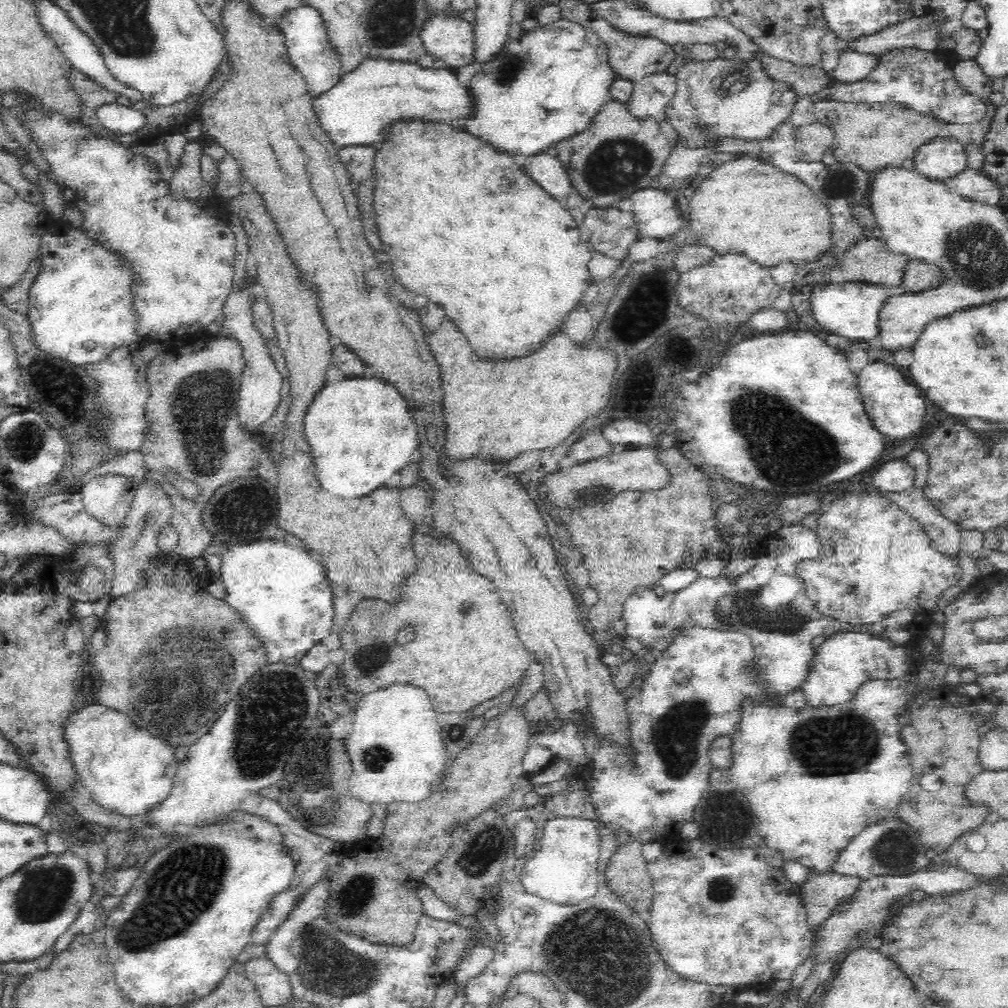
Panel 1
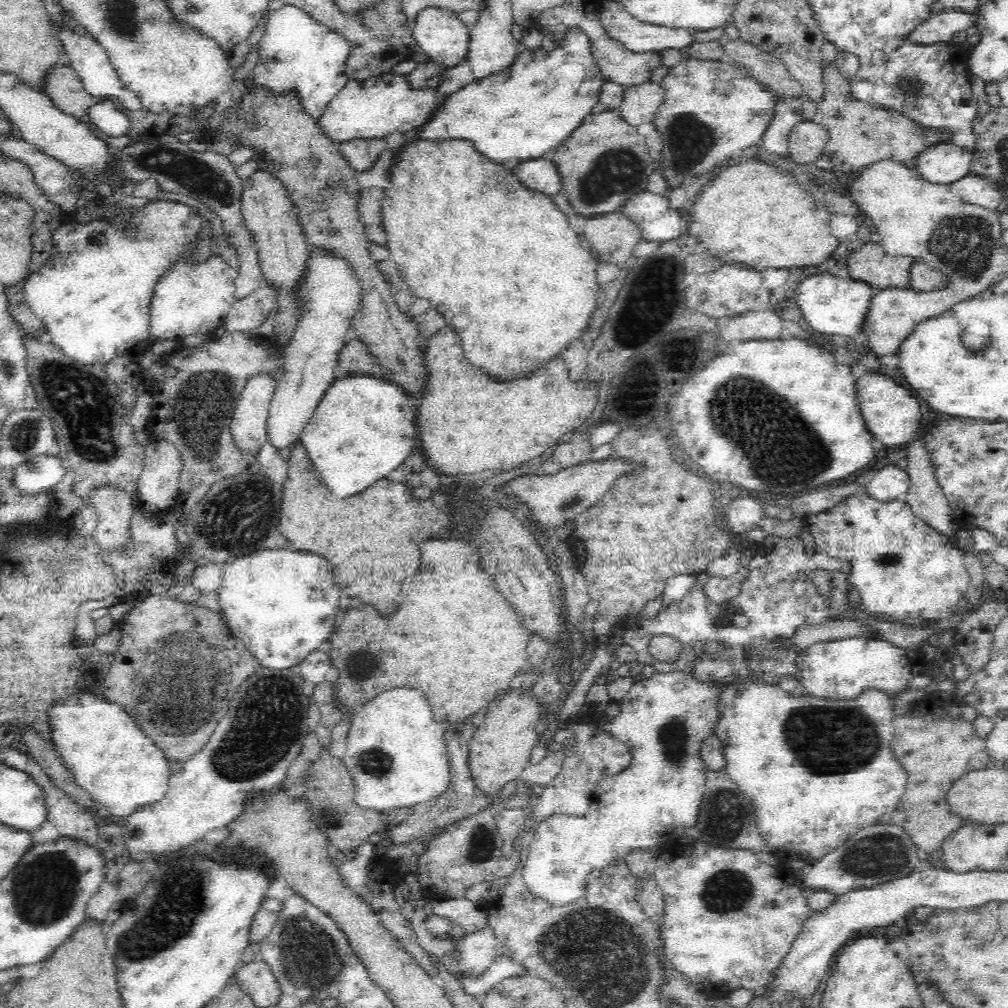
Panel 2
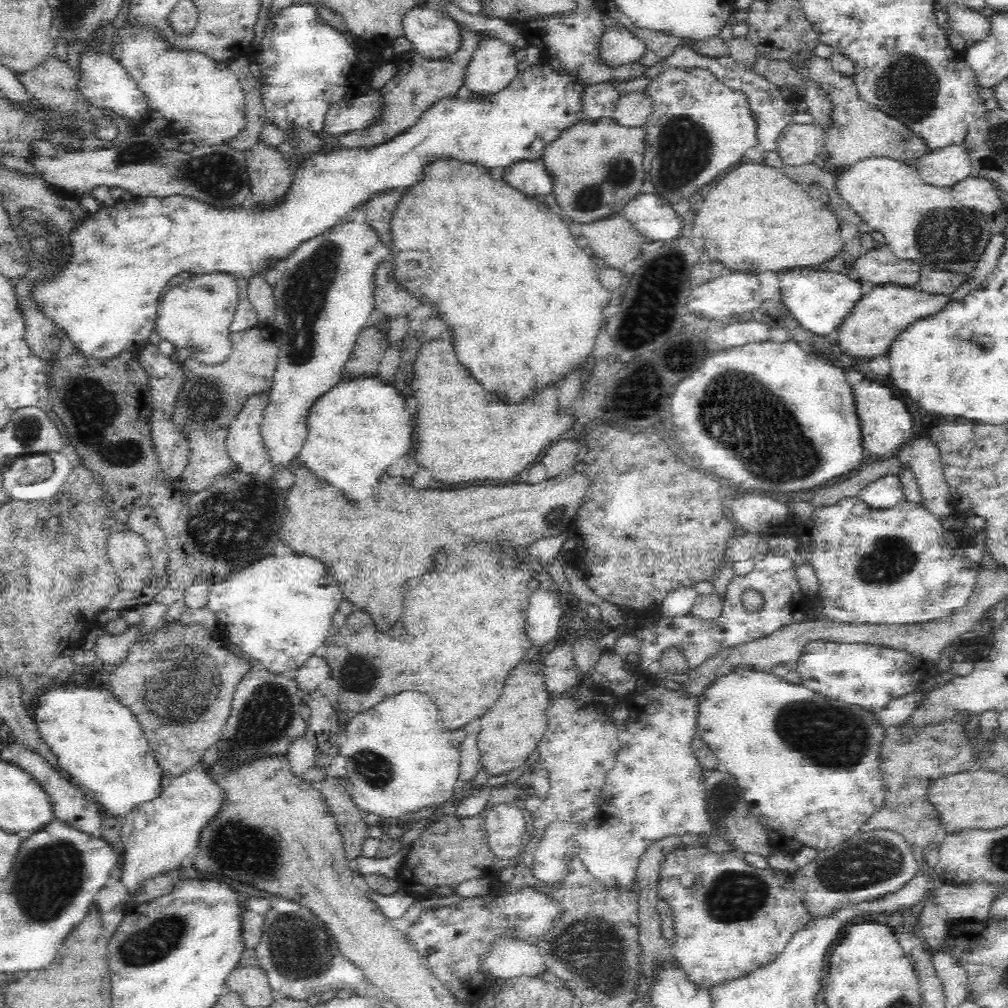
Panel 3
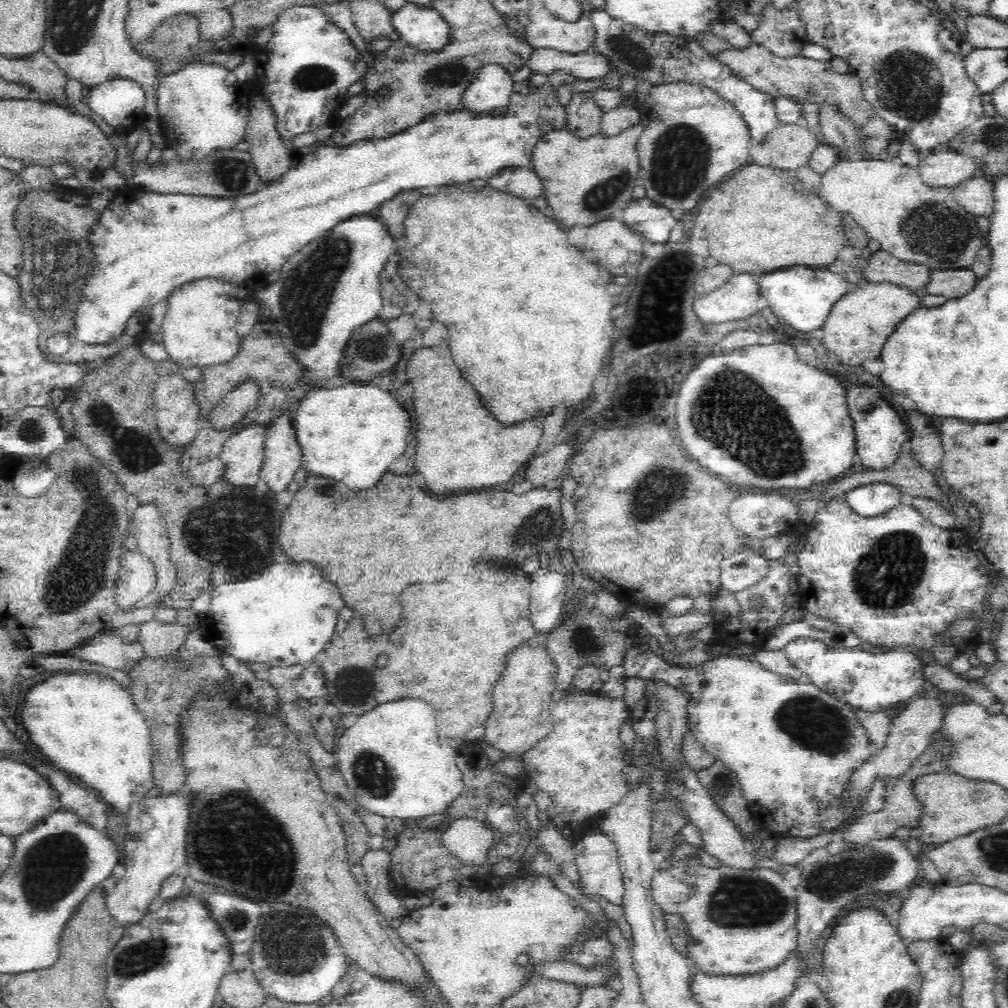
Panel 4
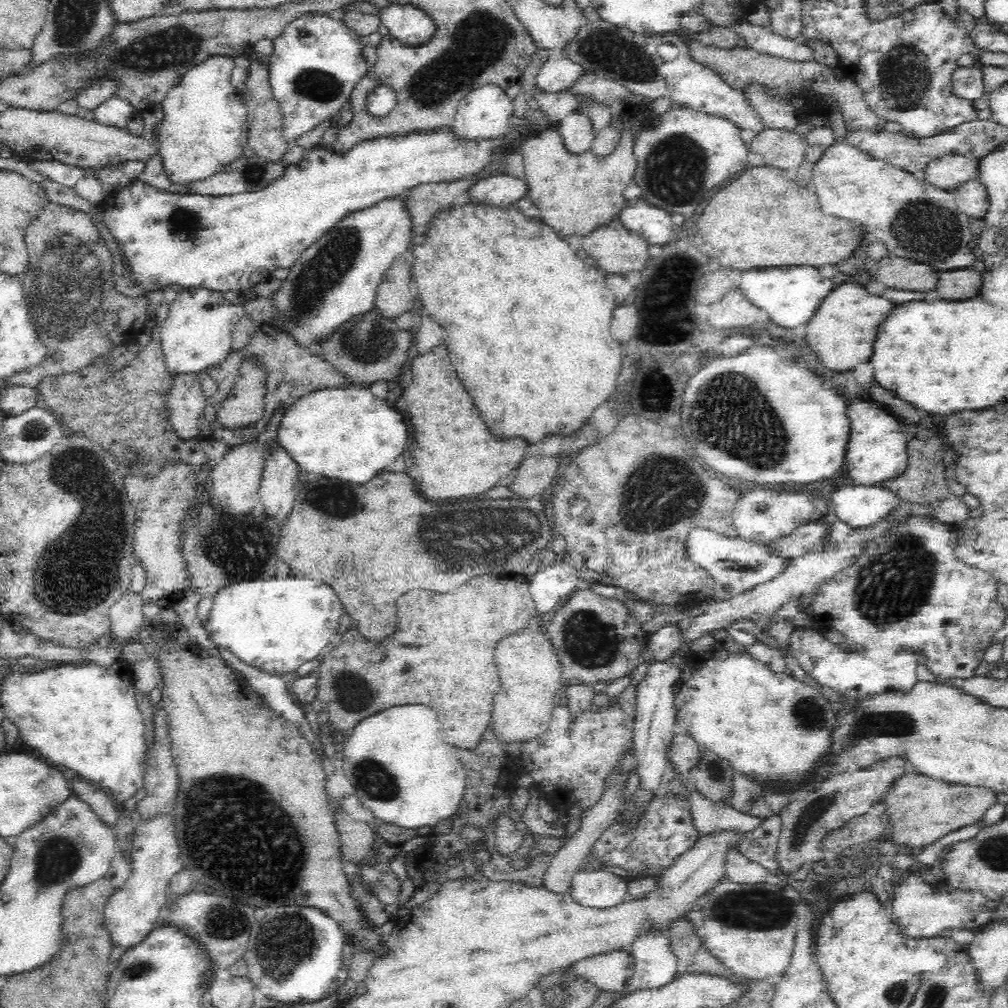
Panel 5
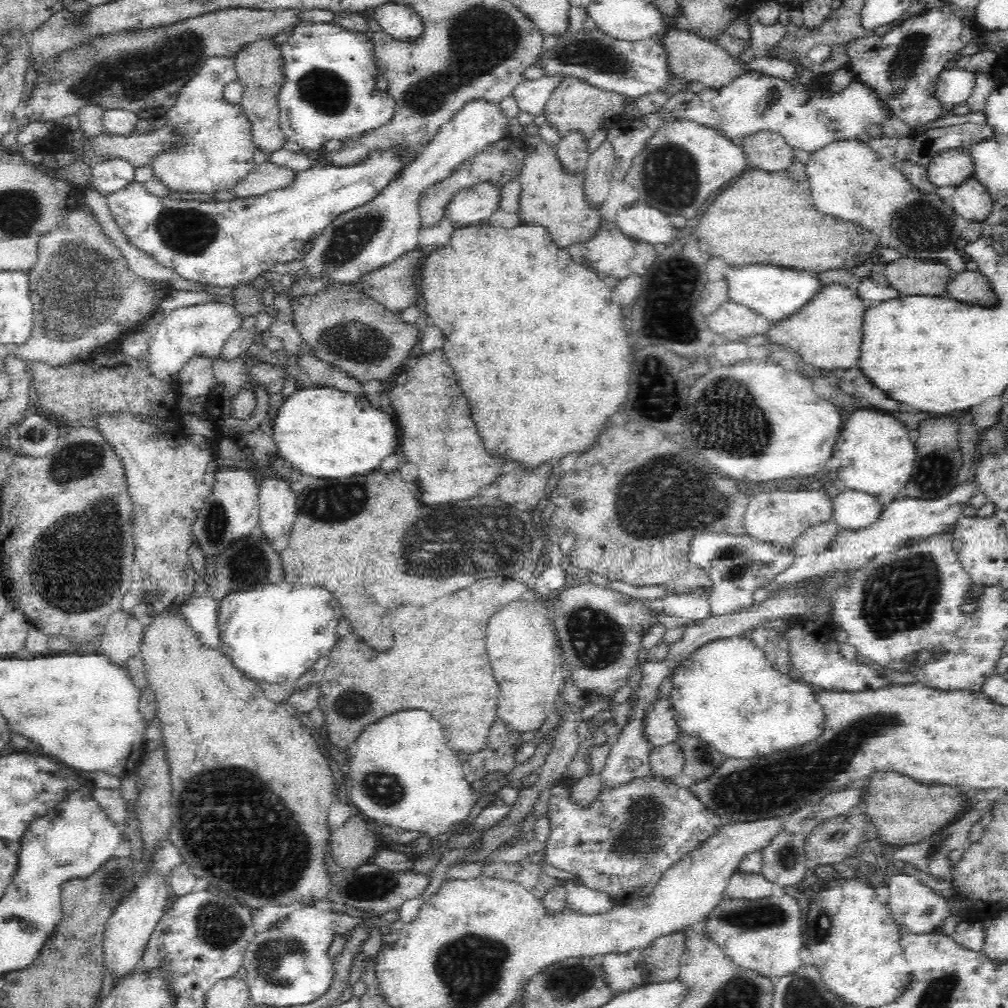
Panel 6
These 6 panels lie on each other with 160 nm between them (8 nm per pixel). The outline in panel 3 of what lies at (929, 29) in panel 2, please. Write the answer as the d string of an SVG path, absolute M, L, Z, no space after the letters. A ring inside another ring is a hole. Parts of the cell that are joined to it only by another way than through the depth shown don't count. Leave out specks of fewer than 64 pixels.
M953 2L945 6L947 30L953 30L964 40L982 40L989 31L990 25L986 13L978 13Z

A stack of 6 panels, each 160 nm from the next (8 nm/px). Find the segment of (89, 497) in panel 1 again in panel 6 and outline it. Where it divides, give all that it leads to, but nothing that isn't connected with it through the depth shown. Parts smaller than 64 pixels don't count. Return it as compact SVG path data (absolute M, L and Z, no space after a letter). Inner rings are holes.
M130 610L112 611L105 632L98 640L102 648L97 651L106 655L113 664L128 666L130 658L140 655L144 634L145 627L132 616Z

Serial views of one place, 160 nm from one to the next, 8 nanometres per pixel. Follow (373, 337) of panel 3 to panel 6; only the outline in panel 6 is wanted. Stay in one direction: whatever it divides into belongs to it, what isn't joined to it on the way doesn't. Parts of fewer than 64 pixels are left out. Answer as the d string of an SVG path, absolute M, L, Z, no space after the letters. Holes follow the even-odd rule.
M359 285L326 288L312 296L306 295L290 299L290 305L294 309L294 314L292 314L294 315L294 325L302 335L304 345L309 346L309 351L324 364L329 363L361 383L368 382L368 380L382 382L384 378L392 380L390 376L394 376L396 370L400 370L400 366L406 365L406 360L415 355L421 323L404 324L400 320L399 313L386 310L379 302L364 293Z

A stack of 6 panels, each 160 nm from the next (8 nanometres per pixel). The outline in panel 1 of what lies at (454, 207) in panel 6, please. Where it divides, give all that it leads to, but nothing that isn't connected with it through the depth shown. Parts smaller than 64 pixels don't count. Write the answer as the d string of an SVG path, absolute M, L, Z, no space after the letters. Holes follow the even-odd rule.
M543 152L538 153L538 156L528 156L524 170L549 195L552 195L552 198L564 201L574 190L563 164L550 154Z

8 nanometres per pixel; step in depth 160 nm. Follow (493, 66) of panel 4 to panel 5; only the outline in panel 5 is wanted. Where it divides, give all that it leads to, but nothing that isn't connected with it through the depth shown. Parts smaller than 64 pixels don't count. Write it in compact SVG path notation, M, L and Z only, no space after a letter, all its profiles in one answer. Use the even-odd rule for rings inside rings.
M484 83L469 90L457 106L452 131L468 139L503 137L512 116L513 100L504 87Z

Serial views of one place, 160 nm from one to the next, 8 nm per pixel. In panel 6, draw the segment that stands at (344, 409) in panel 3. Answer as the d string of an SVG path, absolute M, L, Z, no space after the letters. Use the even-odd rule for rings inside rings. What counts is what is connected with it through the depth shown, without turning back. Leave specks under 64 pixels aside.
M316 387L296 390L283 400L273 422L273 441L278 456L292 464L292 468L316 478L350 478L366 476L376 470L380 462L398 448L398 426L394 418L378 408L372 408L365 394L356 394L334 388Z

